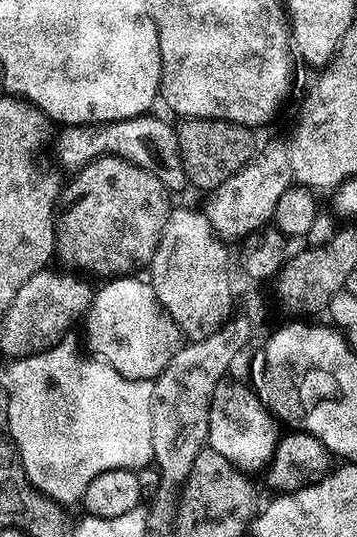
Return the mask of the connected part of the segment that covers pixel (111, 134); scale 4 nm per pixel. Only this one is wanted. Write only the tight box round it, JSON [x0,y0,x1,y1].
[54,115,189,194]

